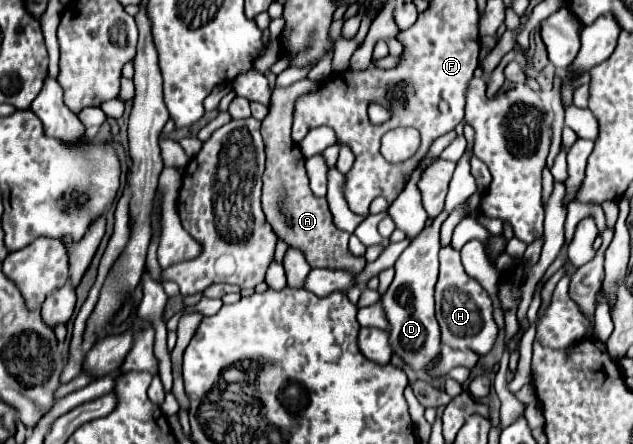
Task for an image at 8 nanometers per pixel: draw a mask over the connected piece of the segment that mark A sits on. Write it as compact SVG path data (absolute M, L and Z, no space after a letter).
M302 79L286 89L276 87L272 91L268 115L262 121L262 139L266 147L266 171L264 171L264 185L262 185L262 209L266 215L266 221L270 223L272 231L282 239L288 247L294 247L304 253L308 265L324 267L324 269L350 269L354 273L360 273L366 265L364 257L356 257L348 251L348 233L340 231L332 223L332 213L328 209L326 199L316 197L310 191L308 175L304 167L304 155L298 147L298 143L292 141L290 129L292 129L292 117L294 117L294 105L296 99L308 93L316 93L320 89L318 83L310 79Z

